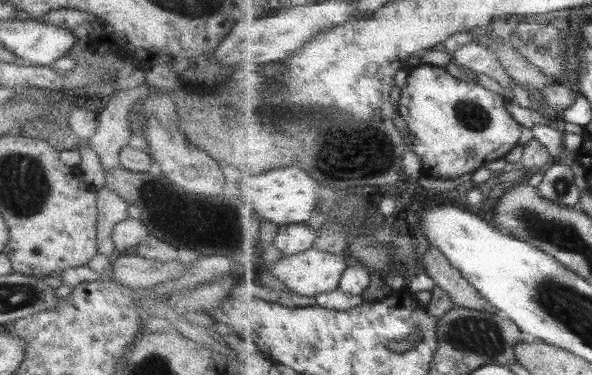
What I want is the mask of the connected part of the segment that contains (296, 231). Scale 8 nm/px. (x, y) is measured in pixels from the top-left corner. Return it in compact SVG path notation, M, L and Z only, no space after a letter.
M305 223L283 225L275 240L275 246L284 256L300 254L315 246L319 233L313 232Z

